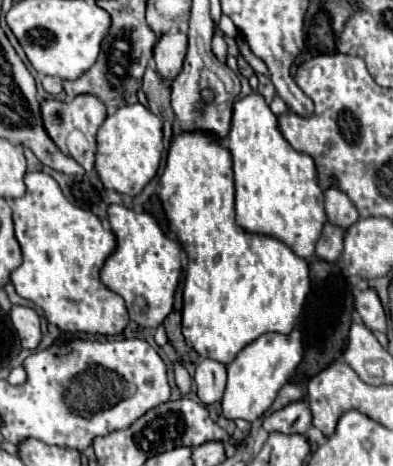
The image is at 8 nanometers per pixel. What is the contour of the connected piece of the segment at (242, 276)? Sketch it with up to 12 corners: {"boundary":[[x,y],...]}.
{"boundary":[[176,133],[160,177],[188,253],[182,333],[228,365],[292,331],[308,263],[236,223],[228,147]]}

